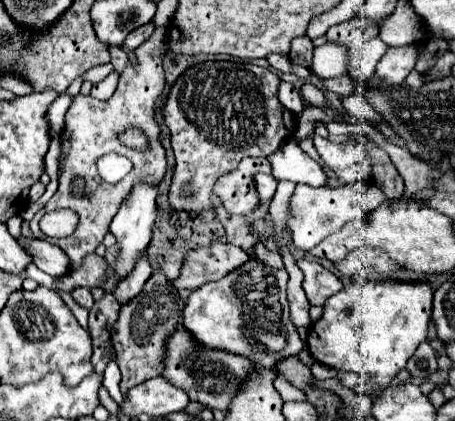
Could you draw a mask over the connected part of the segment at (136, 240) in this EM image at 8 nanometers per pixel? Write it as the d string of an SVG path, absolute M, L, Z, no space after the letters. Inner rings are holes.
M139 180L139 182L133 186L131 194L123 200L119 212L115 214L115 218L113 218L113 222L111 222L111 232L117 236L117 244L121 246L121 252L119 252L117 264L113 266L113 276L125 278L125 276L131 272L131 268L133 268L133 264L135 264L135 260L137 260L137 254L149 244L149 240L151 240L151 230L153 230L155 218L157 218L157 214L159 214L159 208L157 208L157 202L155 202L155 200L157 200L157 194L159 194L159 186L157 186L157 184Z

